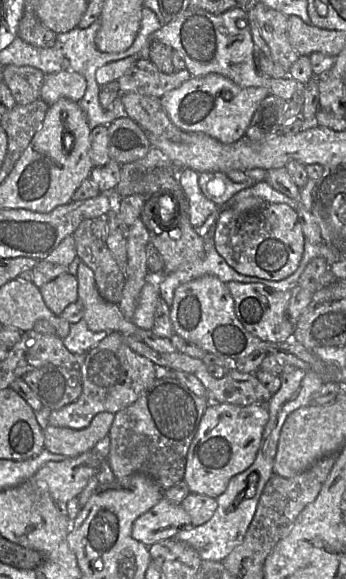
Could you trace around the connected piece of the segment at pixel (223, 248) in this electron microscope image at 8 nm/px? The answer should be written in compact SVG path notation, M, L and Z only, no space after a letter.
M282 203L266 204L251 214L225 208L219 214L213 238L217 252L236 272L270 281L291 276L298 268L305 247L296 210Z

